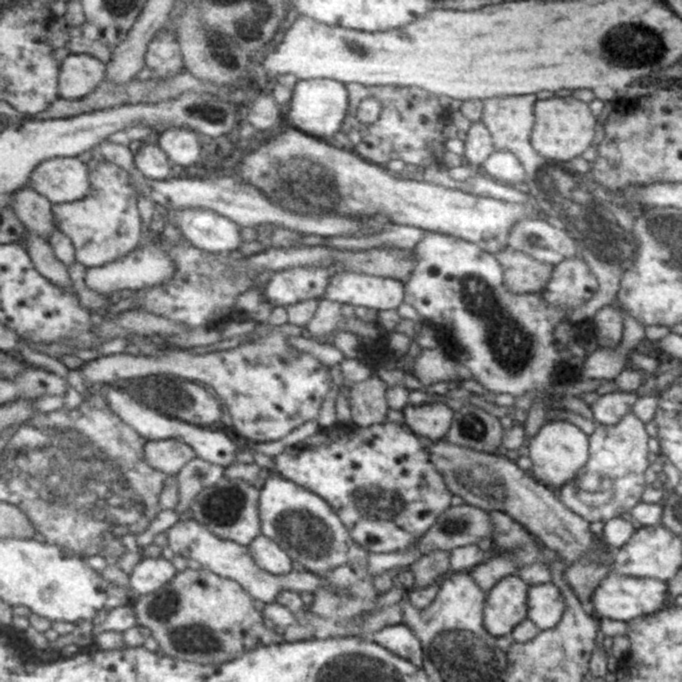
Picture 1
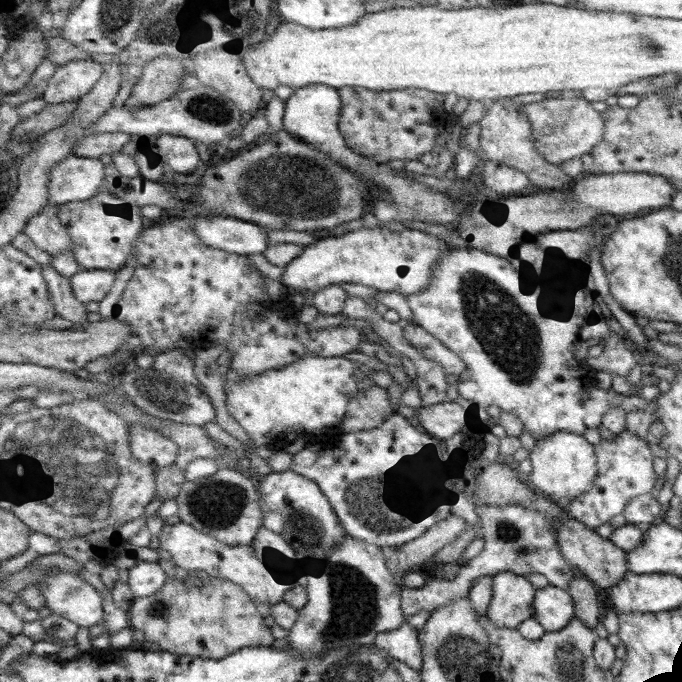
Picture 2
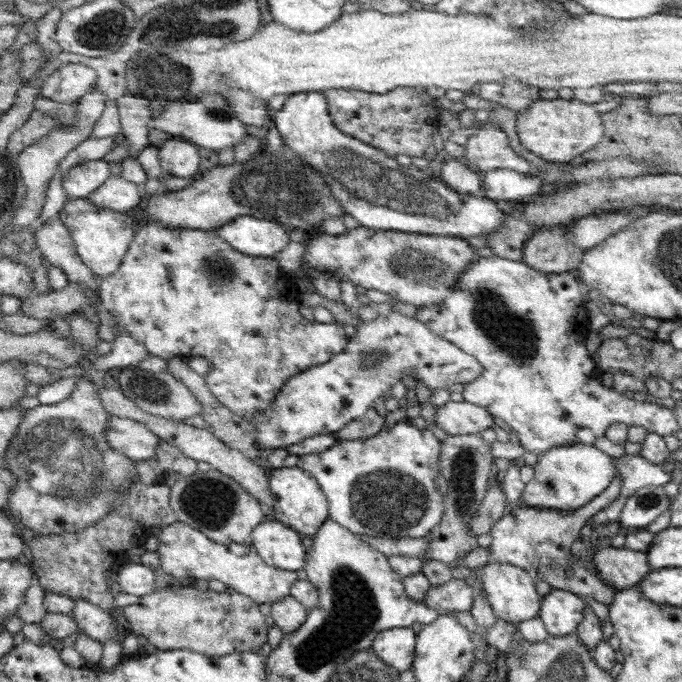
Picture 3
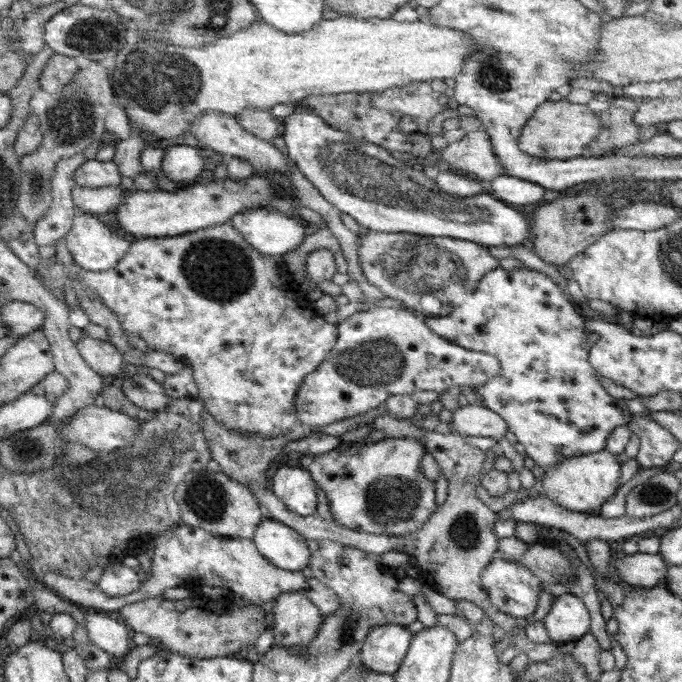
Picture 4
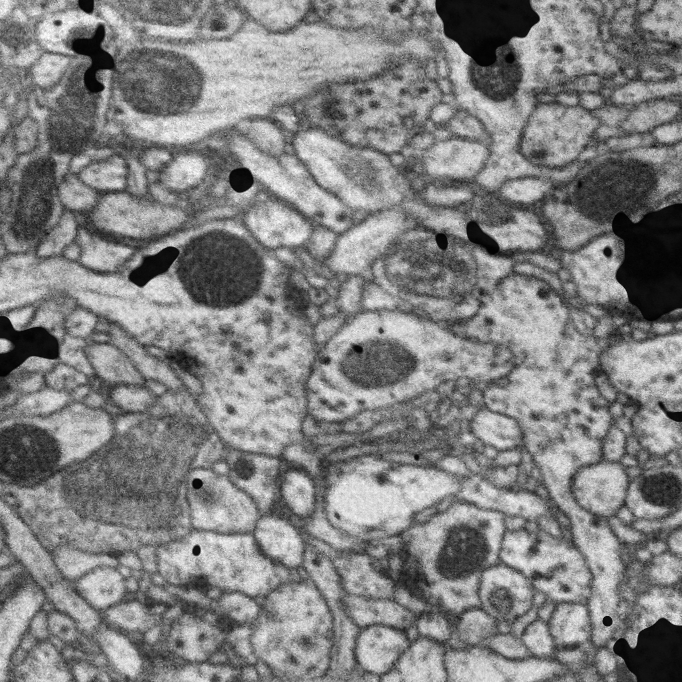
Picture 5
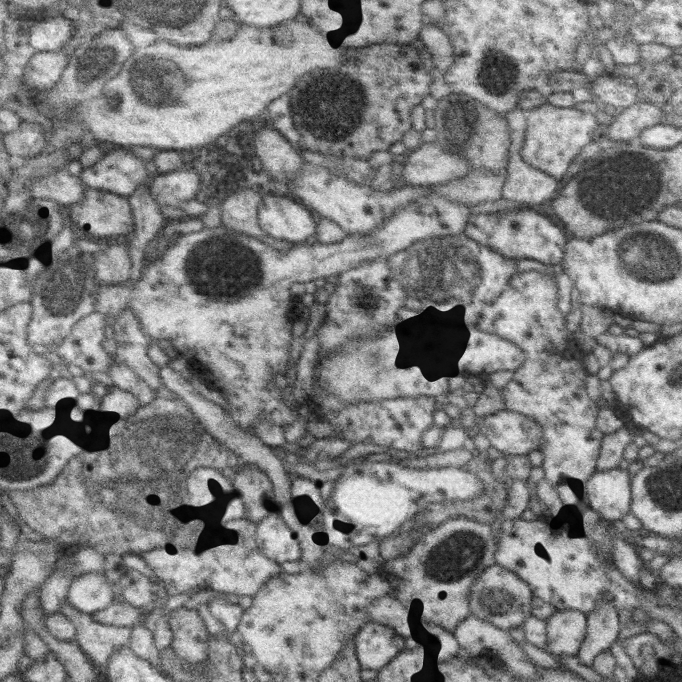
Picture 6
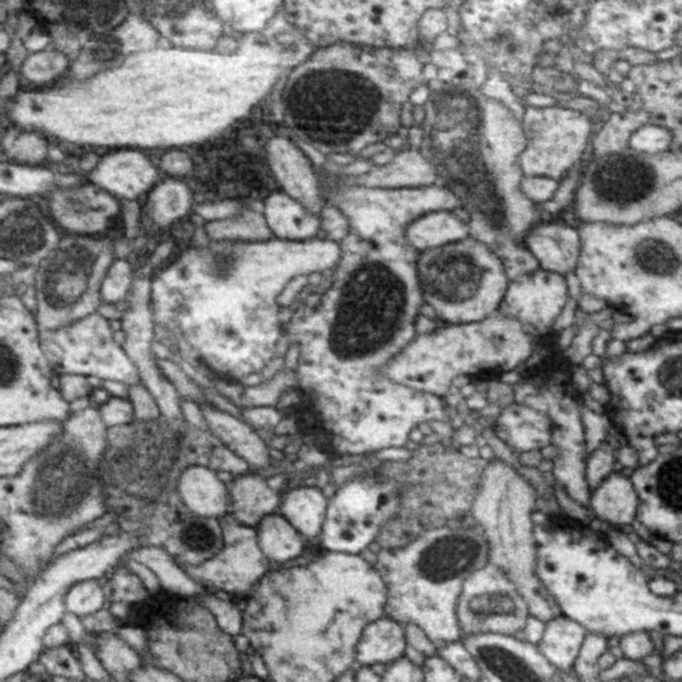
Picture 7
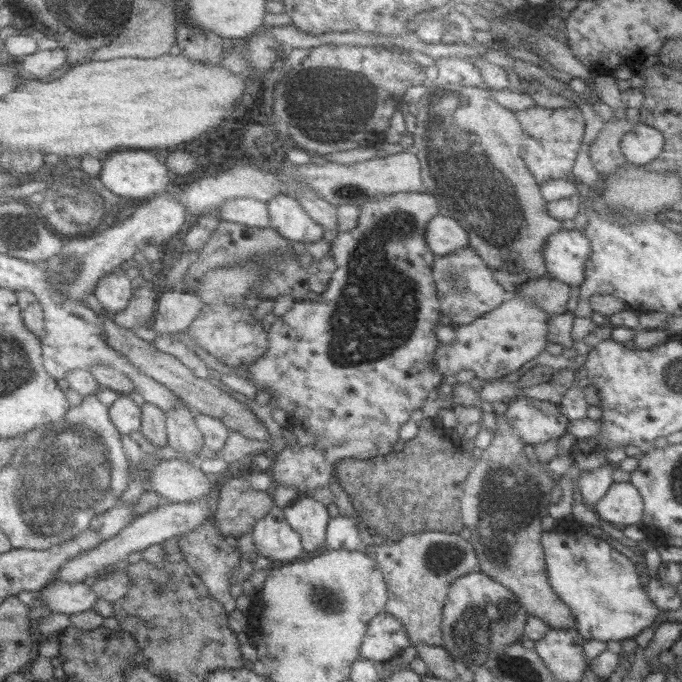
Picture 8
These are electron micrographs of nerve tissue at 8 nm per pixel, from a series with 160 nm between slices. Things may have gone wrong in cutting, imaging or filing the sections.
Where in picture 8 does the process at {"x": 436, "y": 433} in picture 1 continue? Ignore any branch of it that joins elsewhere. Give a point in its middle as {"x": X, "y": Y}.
{"x": 538, "y": 422}

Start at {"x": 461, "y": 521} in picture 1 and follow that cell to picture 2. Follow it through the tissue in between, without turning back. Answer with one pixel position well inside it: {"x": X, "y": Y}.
{"x": 403, "y": 560}

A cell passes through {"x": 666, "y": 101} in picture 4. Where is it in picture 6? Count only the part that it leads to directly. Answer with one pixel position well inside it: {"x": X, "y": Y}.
{"x": 630, "y": 124}

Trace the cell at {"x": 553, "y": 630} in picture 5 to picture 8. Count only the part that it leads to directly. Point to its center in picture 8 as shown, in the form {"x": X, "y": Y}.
{"x": 562, "y": 649}

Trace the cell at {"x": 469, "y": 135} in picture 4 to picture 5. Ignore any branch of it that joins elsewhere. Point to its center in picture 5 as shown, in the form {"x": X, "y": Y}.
{"x": 458, "y": 160}

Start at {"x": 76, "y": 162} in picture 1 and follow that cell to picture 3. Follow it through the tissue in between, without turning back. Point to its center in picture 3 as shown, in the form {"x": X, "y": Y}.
{"x": 83, "y": 183}

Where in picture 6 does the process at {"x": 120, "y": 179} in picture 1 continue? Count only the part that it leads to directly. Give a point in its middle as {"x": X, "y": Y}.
{"x": 116, "y": 265}

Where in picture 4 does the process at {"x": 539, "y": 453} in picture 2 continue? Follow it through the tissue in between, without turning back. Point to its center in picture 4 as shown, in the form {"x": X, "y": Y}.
{"x": 584, "y": 484}

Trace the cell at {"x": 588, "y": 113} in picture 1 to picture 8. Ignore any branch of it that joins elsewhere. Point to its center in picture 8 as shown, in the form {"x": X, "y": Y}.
{"x": 552, "y": 140}

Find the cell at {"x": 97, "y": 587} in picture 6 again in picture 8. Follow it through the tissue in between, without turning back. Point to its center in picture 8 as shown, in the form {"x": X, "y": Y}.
{"x": 72, "y": 598}

